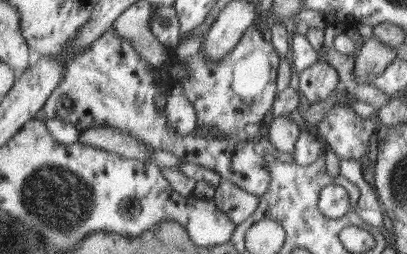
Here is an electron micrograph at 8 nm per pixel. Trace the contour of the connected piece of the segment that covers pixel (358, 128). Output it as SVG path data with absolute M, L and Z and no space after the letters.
M334 105L334 109L315 127L315 132L326 140L328 149L333 150L338 159L360 160L360 163L362 157L367 155L370 135L374 131L379 131L374 119L360 119L346 105Z

